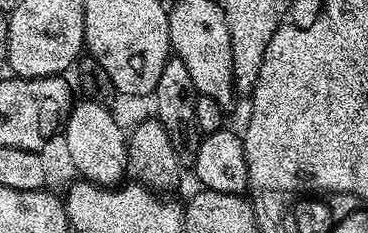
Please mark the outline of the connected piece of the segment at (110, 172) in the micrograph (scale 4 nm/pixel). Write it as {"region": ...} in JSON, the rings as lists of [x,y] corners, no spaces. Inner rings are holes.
{"region":[[[88,97],[74,102],[63,124],[65,151],[78,171],[78,176],[100,187],[118,186],[126,178],[129,166],[129,140],[127,131],[116,123],[110,108],[104,102]],[[126,173],[126,175],[125,175]]]}

